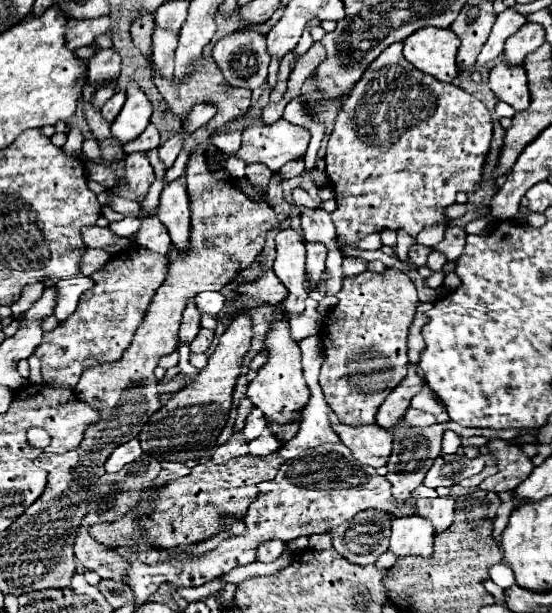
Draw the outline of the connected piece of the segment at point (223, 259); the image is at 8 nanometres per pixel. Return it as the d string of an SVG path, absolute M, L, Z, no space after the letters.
M199 147L189 155L185 179L191 203L191 249L187 249L187 253L179 253L175 247L169 251L167 277L147 307L147 317L143 317L143 323L135 331L133 343L125 349L123 357L115 363L97 363L87 367L75 385L75 395L101 413L119 405L121 389L155 377L159 359L177 349L177 329L185 303L201 291L219 291L239 269L249 267L263 249L265 233L271 229L273 209L249 199L231 181L217 179L215 171L211 171L207 163L205 151Z

